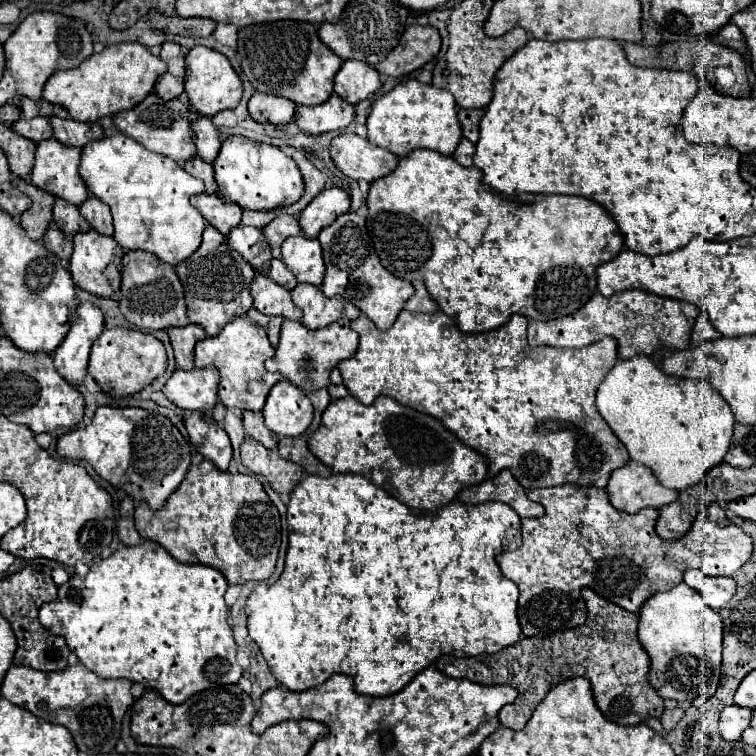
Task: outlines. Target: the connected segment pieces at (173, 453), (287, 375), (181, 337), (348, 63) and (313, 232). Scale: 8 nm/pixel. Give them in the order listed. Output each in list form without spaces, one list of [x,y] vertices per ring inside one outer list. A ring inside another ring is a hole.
[[[100,406],[92,424],[58,438],[56,450],[64,458],[86,460],[98,476],[124,490],[130,498],[148,502],[150,510],[162,508],[190,466],[190,446],[178,428],[166,416],[142,408]]]
[[[284,320],[280,332],[280,344],[276,354],[266,360],[266,368],[270,372],[280,372],[284,380],[300,388],[302,392],[314,392],[326,388],[330,384],[330,372],[338,366],[338,362],[348,360],[358,350],[358,334],[350,328],[350,320],[338,320],[326,328],[310,330],[300,322]]]
[[[188,324],[184,328],[168,328],[168,336],[170,336],[172,348],[174,348],[178,368],[182,368],[182,370],[194,368],[194,346],[196,346],[196,342],[206,338],[204,328],[196,326],[196,324]]]
[[[344,60],[340,72],[334,78],[334,92],[348,100],[350,104],[358,104],[366,100],[370,94],[382,88],[380,74],[358,60]]]
[[[326,188],[304,208],[300,214],[300,226],[306,238],[318,238],[320,230],[328,224],[332,224],[340,214],[346,214],[350,210],[350,196],[342,188]]]

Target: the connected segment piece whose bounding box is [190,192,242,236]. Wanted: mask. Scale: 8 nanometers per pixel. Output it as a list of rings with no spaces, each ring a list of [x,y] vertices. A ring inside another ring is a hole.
[[[196,194],[190,198],[192,206],[206,218],[208,224],[212,224],[220,234],[230,234],[232,228],[240,224],[242,208],[238,204],[228,204],[220,200],[216,194]]]

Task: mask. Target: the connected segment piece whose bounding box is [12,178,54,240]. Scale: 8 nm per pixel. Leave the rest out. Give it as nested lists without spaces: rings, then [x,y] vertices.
[[[12,178],[12,184],[24,192],[32,200],[32,208],[22,214],[20,226],[32,240],[42,240],[44,232],[50,228],[52,222],[52,208],[54,208],[54,196],[28,184],[22,178]]]

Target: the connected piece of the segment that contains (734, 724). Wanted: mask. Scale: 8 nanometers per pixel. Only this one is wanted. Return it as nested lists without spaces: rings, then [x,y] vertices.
[[[726,706],[722,712],[720,712],[720,736],[726,740],[726,742],[736,742],[740,740],[742,732],[748,728],[748,722],[750,722],[750,716],[752,716],[752,710],[748,708],[742,708],[742,706]]]

